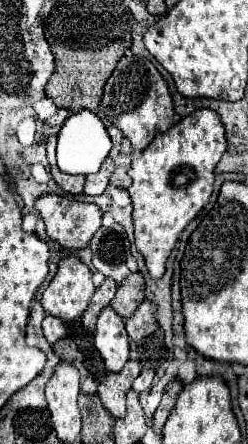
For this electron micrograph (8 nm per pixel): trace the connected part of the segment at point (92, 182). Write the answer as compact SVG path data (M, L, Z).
M109 158L107 162L103 162L103 166L99 168L99 172L87 176L87 182L85 182L85 190L83 192L89 194L89 196L103 194L107 190L107 186L109 186L109 176L113 174L113 170L115 170L115 164Z

